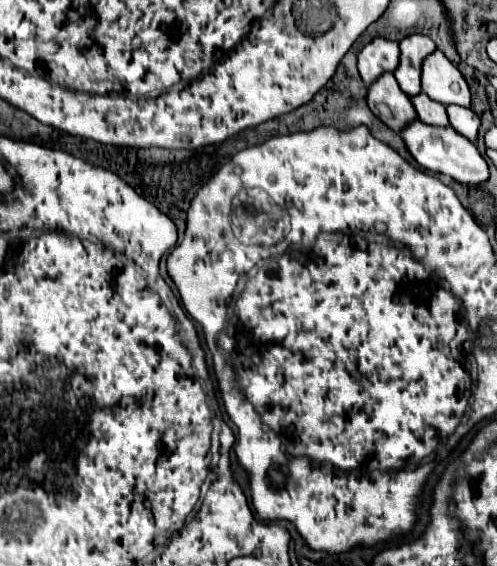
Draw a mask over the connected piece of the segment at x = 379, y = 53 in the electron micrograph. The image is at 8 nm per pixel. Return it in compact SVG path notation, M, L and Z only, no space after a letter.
M384 37L372 39L358 55L358 71L366 85L372 85L384 71L394 71L398 67L398 41Z

